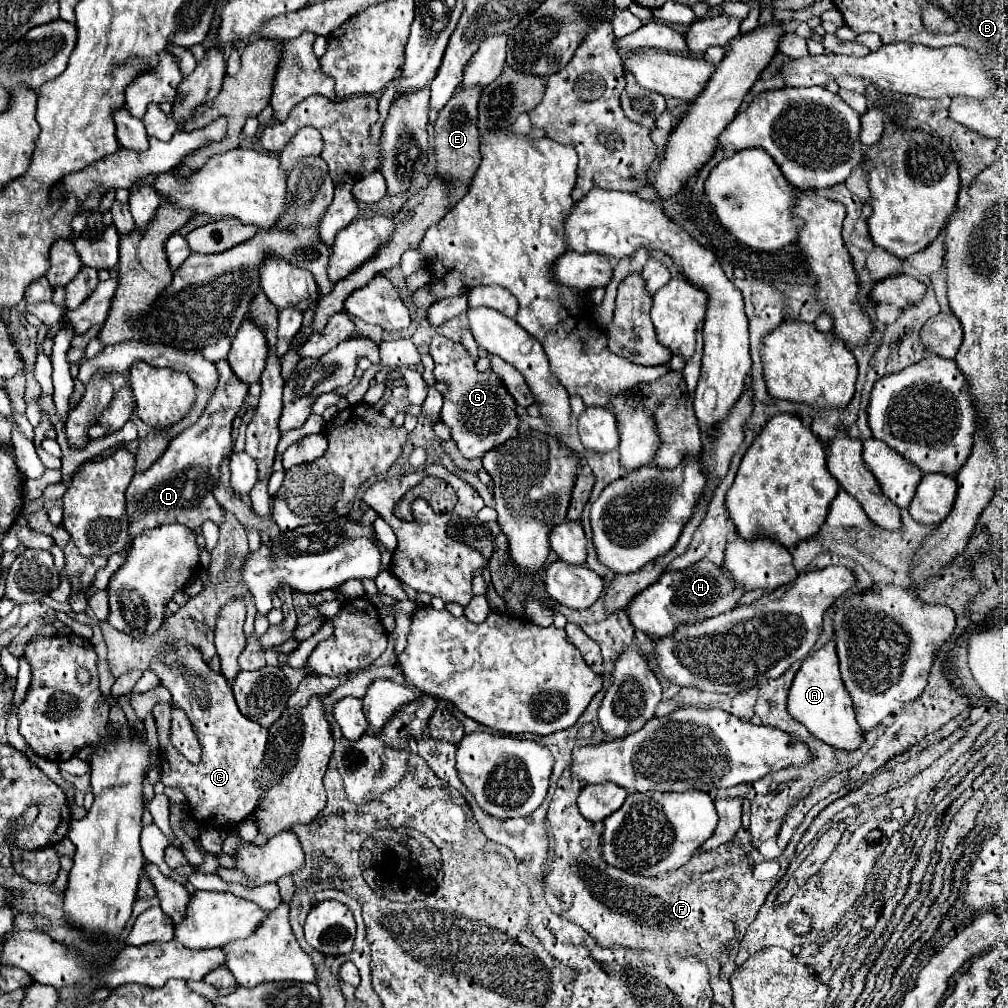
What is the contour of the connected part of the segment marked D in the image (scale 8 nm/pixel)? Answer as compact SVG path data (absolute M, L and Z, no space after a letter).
M220 360L216 364L220 372L218 388L208 402L204 414L200 420L186 428L182 434L178 434L164 454L154 462L148 470L136 472L128 490L126 490L126 500L128 500L128 522L130 522L130 540L126 550L110 556L106 568L98 570L96 580L90 584L86 590L86 596L94 594L96 590L106 590L112 574L126 562L128 548L136 536L140 536L146 528L156 528L160 524L168 522L180 522L180 524L204 524L206 520L212 520L216 524L224 522L222 508L214 498L214 488L220 478L220 464L222 460L232 454L232 420L236 418L238 410L242 408L242 402L248 394L248 386L244 386L232 372L226 360Z

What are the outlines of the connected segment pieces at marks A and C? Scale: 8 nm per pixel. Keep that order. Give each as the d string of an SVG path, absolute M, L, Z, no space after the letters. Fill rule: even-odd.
M834 640L824 644L820 650L816 650L812 656L808 656L802 662L800 670L794 676L792 688L788 692L786 708L788 708L790 716L796 718L800 724L804 724L816 738L824 740L826 744L830 744L834 748L856 750L862 744L864 732L860 730L860 726L854 718L852 700L840 678Z
M182 644L172 658L174 662L152 664L152 672L156 672L160 682L172 692L170 704L156 704L152 710L160 742L160 782L164 786L180 788L186 794L198 822L206 822L216 828L230 828L254 814L262 794L266 792L266 788L258 786L256 772L264 760L268 730L240 714L228 680L210 670L196 648ZM172 706L184 710L194 726L202 746L202 760L198 764L188 762L168 738Z

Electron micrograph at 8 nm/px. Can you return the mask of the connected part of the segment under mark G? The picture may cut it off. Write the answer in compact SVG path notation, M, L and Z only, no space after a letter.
M444 336L432 338L430 356L436 364L436 380L446 382L448 386L448 394L444 394L442 422L452 428L452 440L458 444L460 452L466 458L482 458L490 448L496 448L518 434L516 402L494 372L476 372L474 360L466 352L466 348Z

